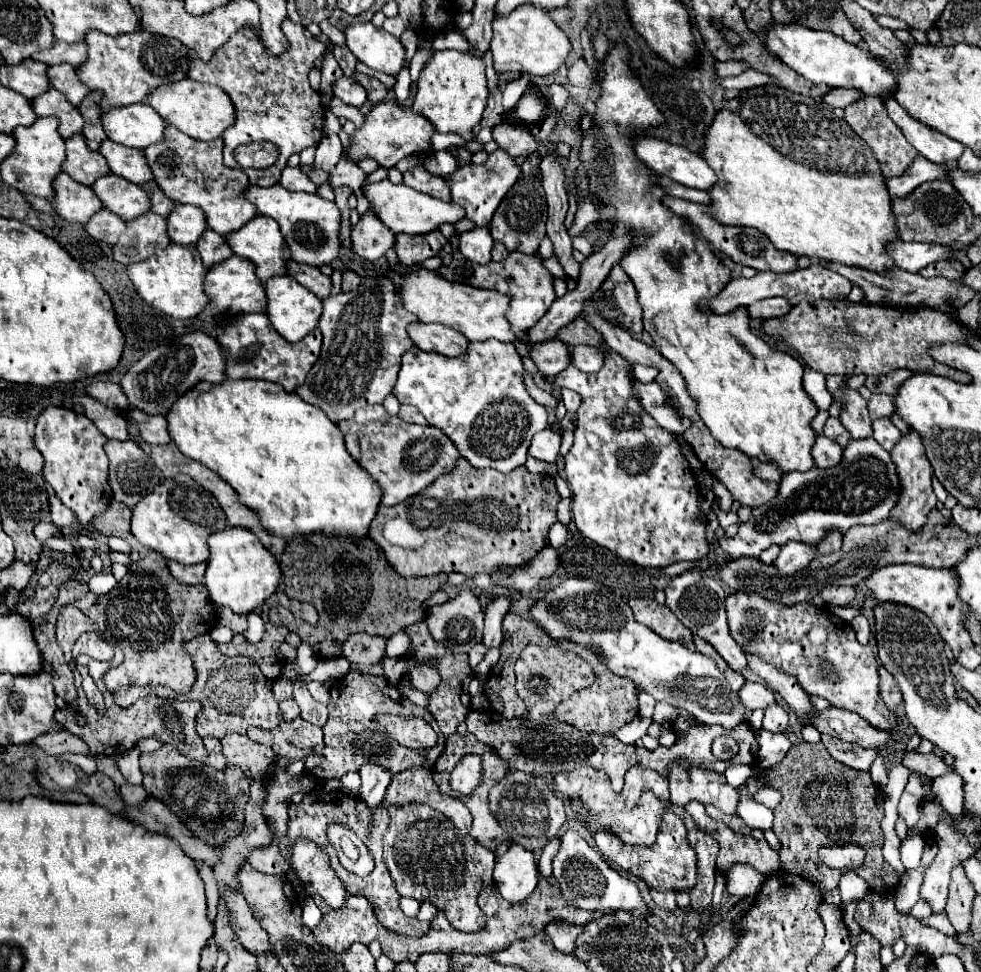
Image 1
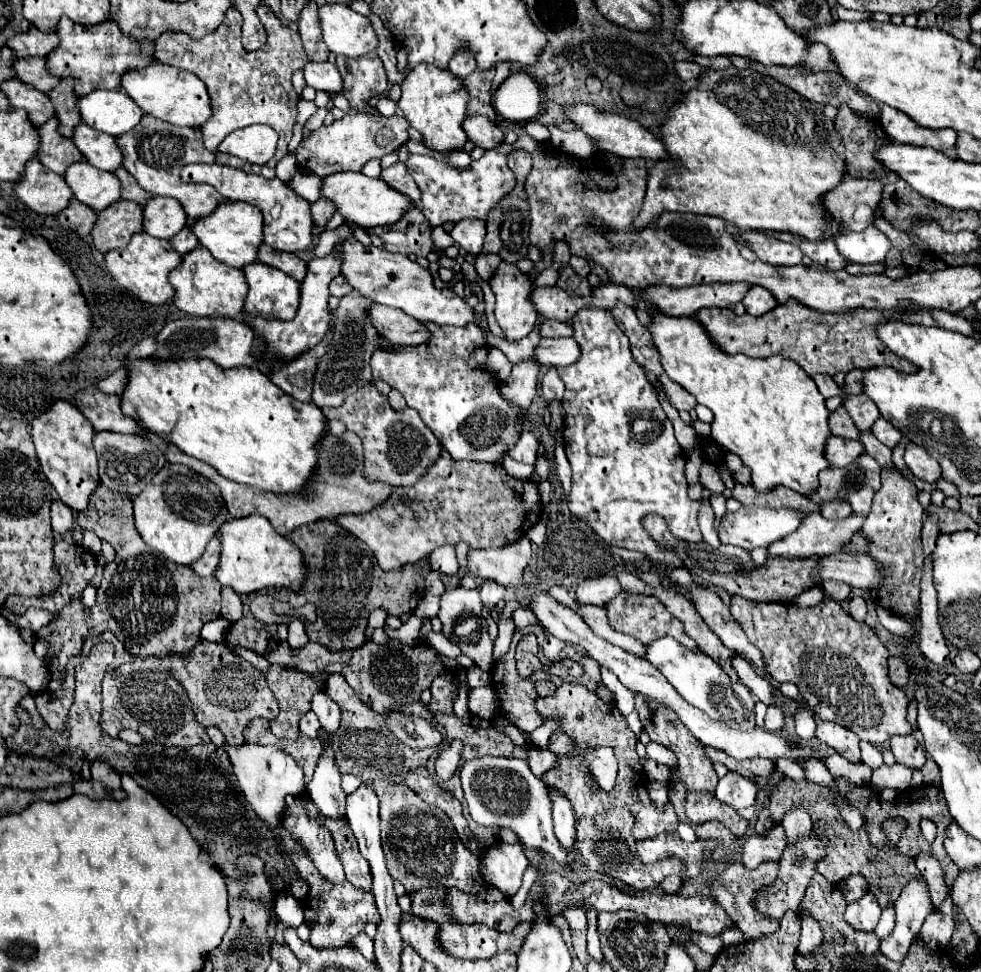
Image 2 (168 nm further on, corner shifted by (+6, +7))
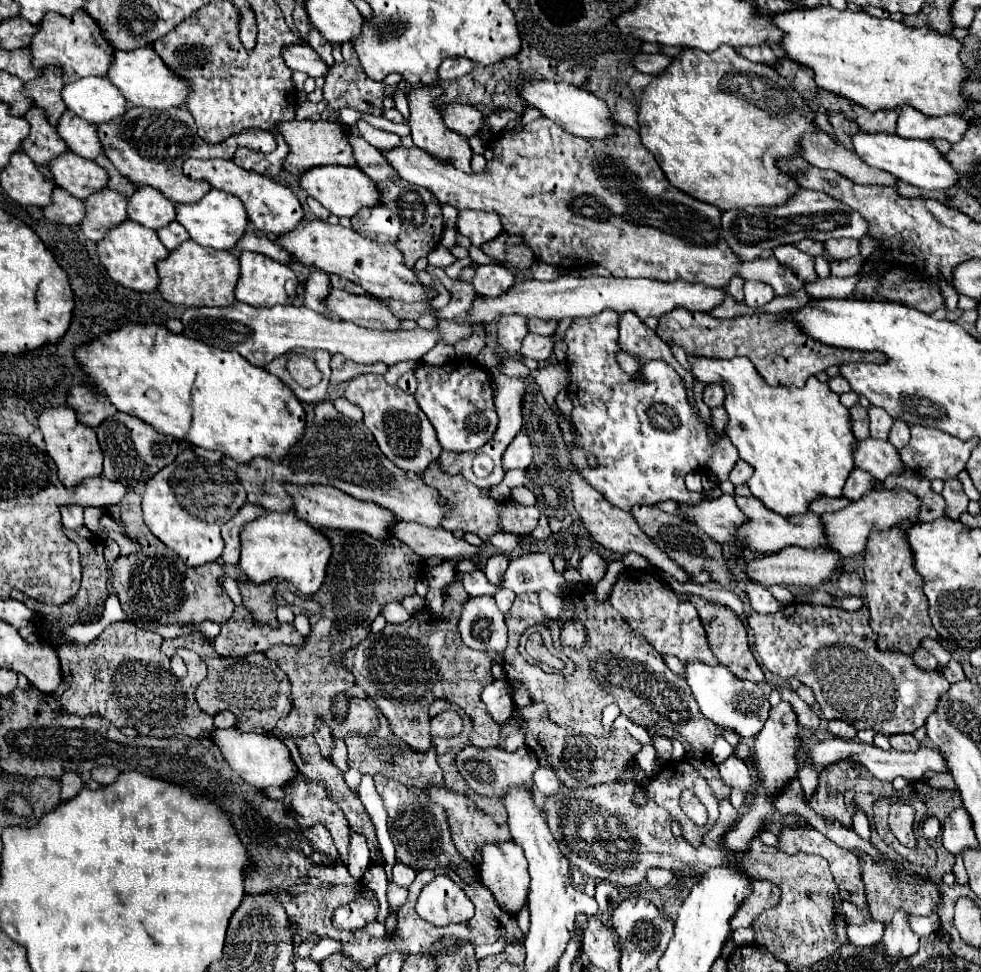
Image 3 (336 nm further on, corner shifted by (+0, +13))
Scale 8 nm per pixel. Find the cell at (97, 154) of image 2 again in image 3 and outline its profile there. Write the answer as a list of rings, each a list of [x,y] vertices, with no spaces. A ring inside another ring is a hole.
[[[66,110],[56,126],[58,136],[66,142],[70,152],[76,152],[82,158],[94,160],[102,154],[102,144],[98,144],[98,134],[94,132],[96,126],[90,122],[74,116],[70,110]]]

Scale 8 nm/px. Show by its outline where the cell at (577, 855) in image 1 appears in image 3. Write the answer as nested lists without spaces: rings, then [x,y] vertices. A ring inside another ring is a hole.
[[[538,766],[536,768],[536,772],[534,772],[534,786],[544,796],[554,796],[554,792],[558,792],[558,788],[560,788],[558,778],[554,776],[552,768],[546,768],[546,766]]]

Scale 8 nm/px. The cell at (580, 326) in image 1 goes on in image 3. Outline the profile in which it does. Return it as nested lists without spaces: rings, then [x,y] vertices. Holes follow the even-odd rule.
[[[528,320],[526,326],[530,332],[540,336],[552,336],[556,332],[556,320]]]

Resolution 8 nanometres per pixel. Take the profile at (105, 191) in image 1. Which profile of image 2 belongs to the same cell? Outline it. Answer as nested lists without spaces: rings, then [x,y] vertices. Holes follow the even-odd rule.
[[[88,162],[72,164],[66,170],[64,180],[68,182],[74,196],[80,202],[92,206],[98,212],[112,206],[114,202],[122,200],[122,184],[116,178],[116,174],[96,170]]]

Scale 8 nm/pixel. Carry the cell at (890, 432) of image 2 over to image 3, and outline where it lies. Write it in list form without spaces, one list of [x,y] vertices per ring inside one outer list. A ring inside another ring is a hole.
[[[898,420],[898,422],[894,422],[894,426],[892,426],[892,430],[890,430],[890,438],[888,438],[898,450],[900,448],[904,448],[908,442],[910,442],[910,426],[908,424],[904,424],[902,420]]]

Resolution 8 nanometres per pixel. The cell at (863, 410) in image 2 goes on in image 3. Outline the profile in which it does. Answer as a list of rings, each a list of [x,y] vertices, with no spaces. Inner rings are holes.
[[[872,406],[868,412],[870,412],[870,436],[888,440],[888,432],[894,424],[894,418],[890,418],[890,414],[886,414],[882,408],[876,406]]]

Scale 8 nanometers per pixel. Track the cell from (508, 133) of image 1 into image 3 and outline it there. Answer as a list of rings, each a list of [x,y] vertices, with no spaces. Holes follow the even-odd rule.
[[[458,102],[442,104],[440,114],[442,114],[446,128],[450,128],[452,132],[456,132],[464,138],[476,136],[478,128],[482,126],[482,112],[468,104],[458,104]]]

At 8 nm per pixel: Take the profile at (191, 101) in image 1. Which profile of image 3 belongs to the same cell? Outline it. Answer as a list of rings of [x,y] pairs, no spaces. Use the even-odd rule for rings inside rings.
[[[138,48],[130,52],[114,52],[108,80],[122,92],[122,96],[128,100],[130,106],[142,106],[142,108],[156,108],[166,110],[170,106],[180,108],[182,100],[186,100],[188,84],[184,80],[178,80],[164,64],[158,60],[158,54],[152,48]]]

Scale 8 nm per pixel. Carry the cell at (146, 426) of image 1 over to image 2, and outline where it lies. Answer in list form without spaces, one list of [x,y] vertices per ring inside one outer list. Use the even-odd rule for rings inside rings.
[[[88,388],[76,396],[78,408],[92,422],[94,430],[110,430],[122,434],[140,434],[140,424],[120,410],[120,398],[116,394],[102,394],[96,388]]]

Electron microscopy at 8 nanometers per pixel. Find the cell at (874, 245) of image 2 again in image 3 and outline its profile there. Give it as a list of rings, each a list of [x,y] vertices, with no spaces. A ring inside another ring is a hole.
[[[838,238],[838,240],[826,240],[824,242],[824,258],[826,258],[828,264],[838,262],[838,260],[848,260],[856,254],[860,254],[858,240]]]

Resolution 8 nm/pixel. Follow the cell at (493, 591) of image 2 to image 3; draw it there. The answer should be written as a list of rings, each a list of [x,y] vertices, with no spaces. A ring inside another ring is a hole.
[[[492,554],[490,558],[488,558],[488,562],[486,562],[486,568],[484,568],[484,574],[486,574],[486,578],[492,582],[492,584],[500,584],[502,582],[502,576],[504,576],[504,572],[506,572],[506,568],[508,568],[508,558],[506,558],[506,554]]]

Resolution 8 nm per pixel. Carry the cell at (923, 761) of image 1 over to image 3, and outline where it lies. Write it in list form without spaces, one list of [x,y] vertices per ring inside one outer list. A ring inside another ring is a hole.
[[[894,734],[888,740],[890,740],[890,746],[898,752],[910,752],[920,748],[920,742],[912,734]]]

